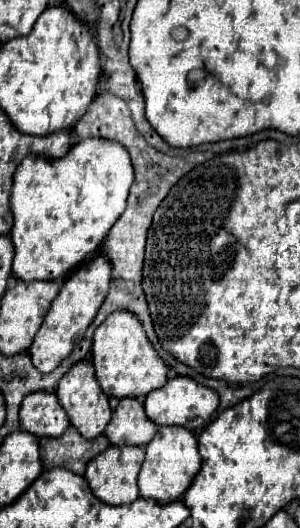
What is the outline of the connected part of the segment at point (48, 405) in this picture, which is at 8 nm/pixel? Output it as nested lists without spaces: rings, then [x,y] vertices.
[[[53,392],[29,394],[19,410],[19,428],[37,438],[59,438],[69,426],[67,414]]]

